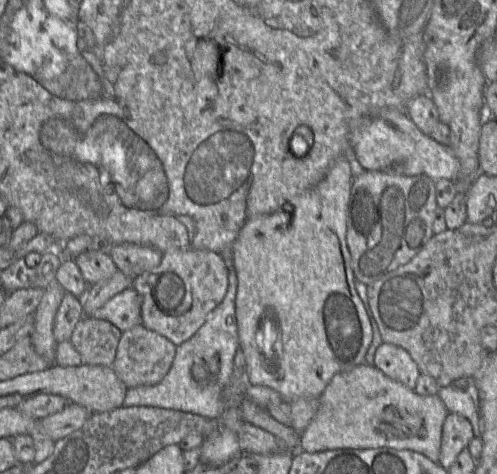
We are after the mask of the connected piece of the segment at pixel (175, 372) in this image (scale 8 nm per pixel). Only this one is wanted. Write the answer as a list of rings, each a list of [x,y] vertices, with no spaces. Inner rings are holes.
[[[233,254],[232,262],[228,263],[227,267],[229,268],[228,289],[222,302],[207,315],[204,324],[190,339],[176,347],[176,354],[173,364],[163,380],[153,386],[138,386],[129,388],[123,402],[123,407],[159,407],[189,412],[209,419],[216,419],[223,413],[221,391],[223,387],[229,382],[229,379],[232,375],[234,357],[237,349],[239,348],[238,326],[235,312],[238,280],[233,264]],[[202,363],[206,363],[206,365],[209,367],[210,380],[198,382],[192,375],[192,368],[196,364],[201,367]]]

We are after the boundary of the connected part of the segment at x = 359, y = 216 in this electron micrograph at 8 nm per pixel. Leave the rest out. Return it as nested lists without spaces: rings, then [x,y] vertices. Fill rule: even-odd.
[[[362,171],[352,180],[346,217],[346,243],[355,279],[366,286],[407,264],[434,235],[433,222],[438,208],[436,182],[426,175],[406,176],[392,171]]]

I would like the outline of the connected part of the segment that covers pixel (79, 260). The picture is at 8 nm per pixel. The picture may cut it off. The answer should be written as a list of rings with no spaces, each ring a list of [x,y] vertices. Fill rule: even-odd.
[[[85,251],[74,258],[80,272],[89,285],[111,278],[118,268],[111,256],[105,251]]]

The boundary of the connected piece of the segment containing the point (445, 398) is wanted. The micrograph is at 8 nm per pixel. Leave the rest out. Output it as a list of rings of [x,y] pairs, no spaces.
[[[452,385],[439,388],[437,395],[444,403],[448,413],[460,414],[467,418],[472,426],[473,436],[481,436],[481,417],[476,395]]]

